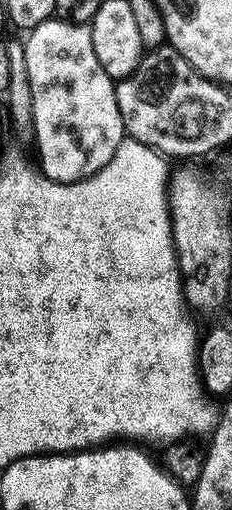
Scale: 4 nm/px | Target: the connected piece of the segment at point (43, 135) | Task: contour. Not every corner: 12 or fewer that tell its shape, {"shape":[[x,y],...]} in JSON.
{"shape":[[52,17],[22,42],[34,158],[76,183],[125,132],[90,26]]}

